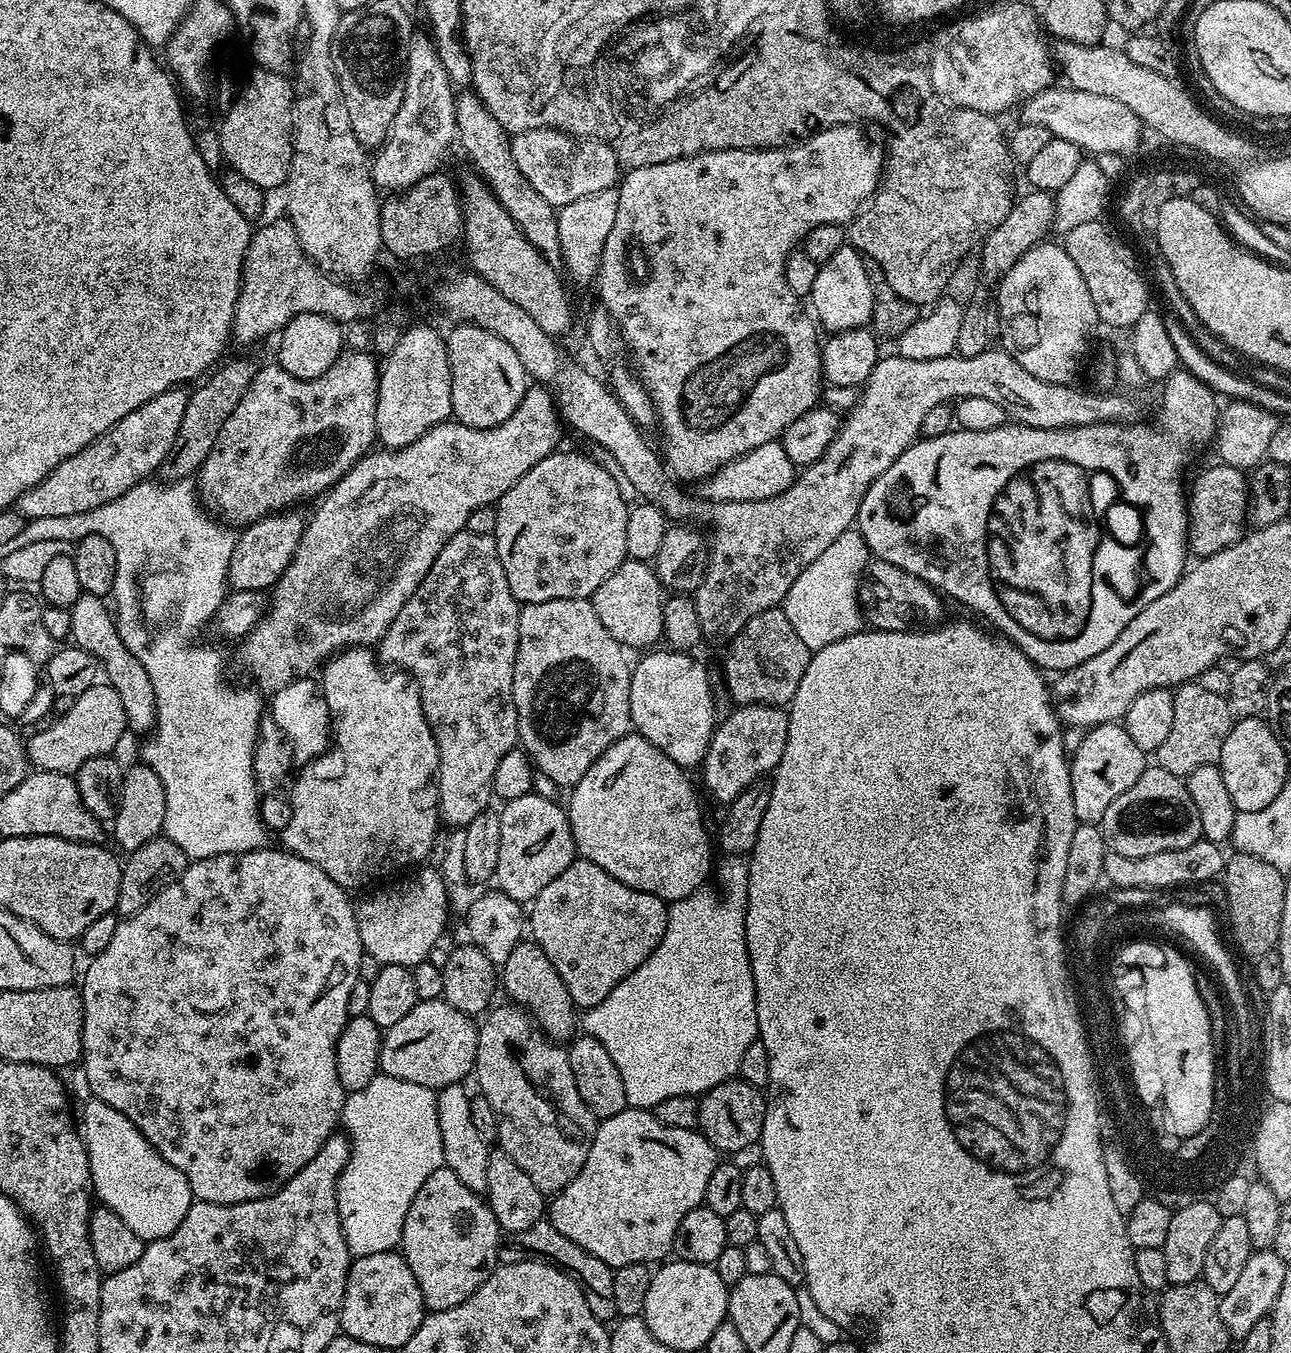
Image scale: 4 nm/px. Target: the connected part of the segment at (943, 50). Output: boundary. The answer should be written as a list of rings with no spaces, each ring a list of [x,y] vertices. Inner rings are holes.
[[[1008,4],[1005,8],[1000,8],[997,12],[988,12],[985,16],[976,16],[973,20],[964,20],[961,24],[952,24],[949,28],[944,28],[937,34],[933,40],[930,40],[930,47],[927,49],[928,54],[928,70],[926,77],[928,78],[931,87],[940,95],[941,100],[945,104],[951,104],[954,108],[969,108],[970,110],[978,110],[979,112],[987,112],[989,114],[997,114],[996,112],[1004,112],[1007,108],[1023,105],[1024,101],[1031,96],[1037,96],[1039,92],[1043,92],[1045,88],[1053,83],[1052,66],[1048,62],[1050,60],[1050,48],[1044,45],[1045,37],[1042,35],[1042,24],[1036,16],[1024,4]]]

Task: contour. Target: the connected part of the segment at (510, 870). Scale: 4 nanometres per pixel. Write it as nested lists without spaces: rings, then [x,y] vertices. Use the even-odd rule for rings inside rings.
[[[535,794],[507,801],[498,813],[501,820],[501,846],[494,875],[495,883],[500,883],[497,884],[499,891],[506,893],[510,898],[531,902],[536,899],[542,886],[550,886],[550,882],[554,882],[554,878],[558,878],[558,874],[562,874],[562,870],[566,870],[566,866],[570,866],[573,860],[577,859],[578,853],[568,813],[557,801],[547,800]]]

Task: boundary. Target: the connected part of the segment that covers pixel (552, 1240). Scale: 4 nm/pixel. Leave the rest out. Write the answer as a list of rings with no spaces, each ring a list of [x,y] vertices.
[[[541,1222],[530,1226],[530,1230],[507,1233],[500,1241],[498,1261],[500,1264],[513,1264],[523,1260],[539,1260],[541,1264],[553,1264],[559,1272],[564,1272],[582,1290],[582,1298],[586,1298],[586,1306],[594,1313],[594,1318],[605,1322],[617,1319],[616,1307],[614,1306],[614,1269],[602,1258],[594,1258],[578,1242],[570,1242],[566,1234],[558,1234],[550,1222]]]

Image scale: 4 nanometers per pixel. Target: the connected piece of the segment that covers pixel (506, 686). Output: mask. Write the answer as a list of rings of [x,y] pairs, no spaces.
[[[467,530],[454,534],[446,546],[434,558],[434,566],[422,578],[418,590],[410,594],[406,606],[398,610],[398,618],[390,622],[386,634],[378,641],[378,656],[385,665],[396,670],[403,670],[416,681],[420,688],[420,697],[424,713],[428,719],[430,730],[436,739],[438,754],[440,755],[440,770],[438,773],[438,816],[441,821],[448,823],[449,829],[465,829],[478,814],[493,803],[494,770],[498,770],[498,762],[502,762],[502,754],[506,754],[511,748],[517,747],[520,731],[518,730],[518,714],[514,706],[514,662],[518,650],[518,618],[520,617],[521,603],[514,598],[510,590],[510,582],[506,582],[506,570],[502,570],[502,558],[498,558],[498,546],[495,535],[486,533],[472,533]]]

